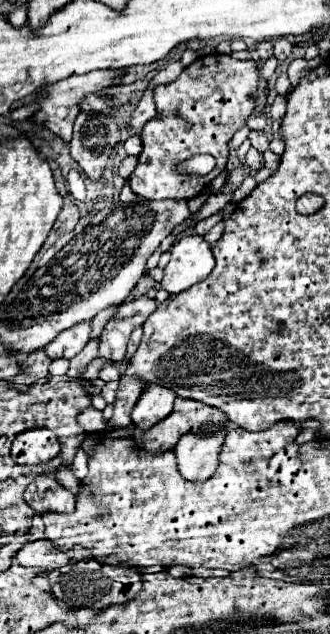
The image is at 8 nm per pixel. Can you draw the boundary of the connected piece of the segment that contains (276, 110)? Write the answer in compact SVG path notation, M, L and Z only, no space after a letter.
M278 94L270 107L271 120L273 120L271 125L271 129L274 131L273 137L279 137L279 139L281 139L281 133L279 133L279 129L283 115L285 115L285 111L286 97Z

